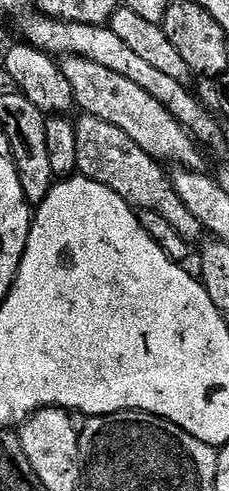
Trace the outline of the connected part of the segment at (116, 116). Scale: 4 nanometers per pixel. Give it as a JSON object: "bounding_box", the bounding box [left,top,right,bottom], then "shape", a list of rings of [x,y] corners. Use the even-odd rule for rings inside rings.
{"bounding_box":[61,56,204,170],"shape":[[[80,56],[62,57],[61,67],[69,86],[73,88],[73,98],[80,113],[96,116],[109,126],[117,126],[117,130],[125,130],[145,154],[149,154],[157,161],[166,162],[168,165],[179,164],[183,170],[199,170],[204,167],[203,156],[199,153],[200,147],[194,137],[190,136],[180,124],[153,98],[153,94],[141,90],[129,78],[121,78],[114,70],[105,66],[97,66],[97,62],[89,62],[89,58]],[[168,160],[168,161],[167,161]]]}

